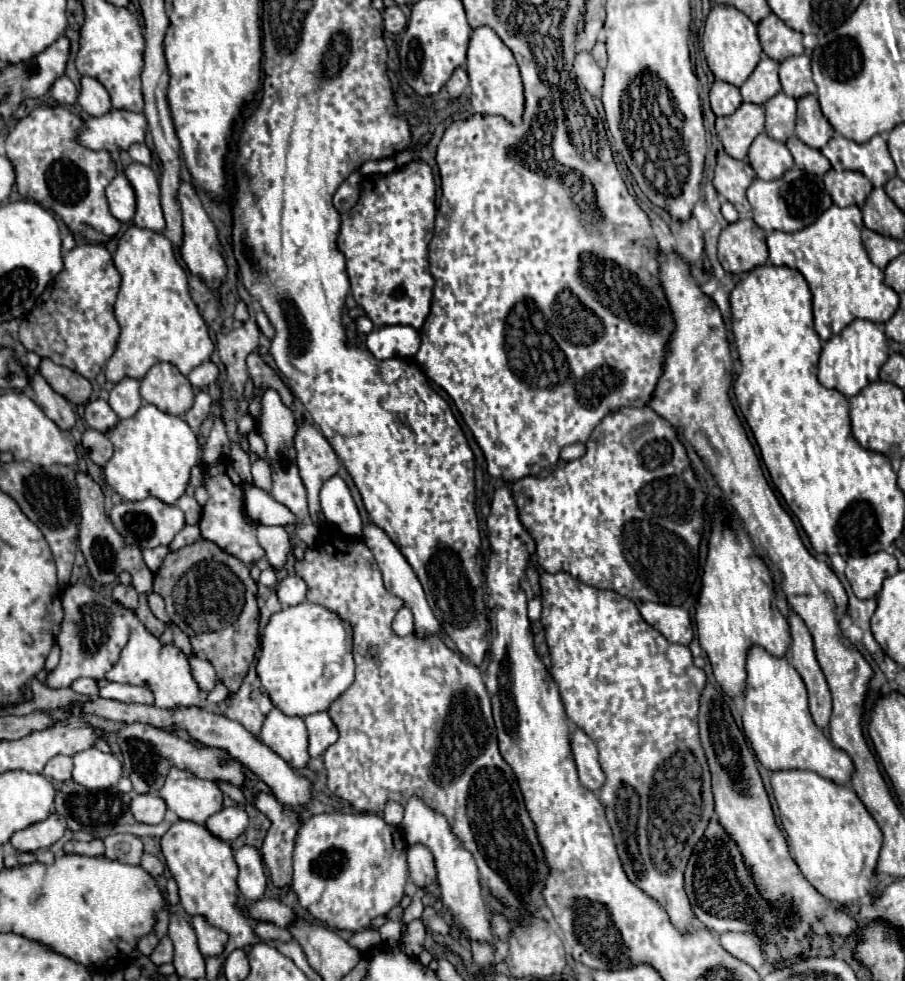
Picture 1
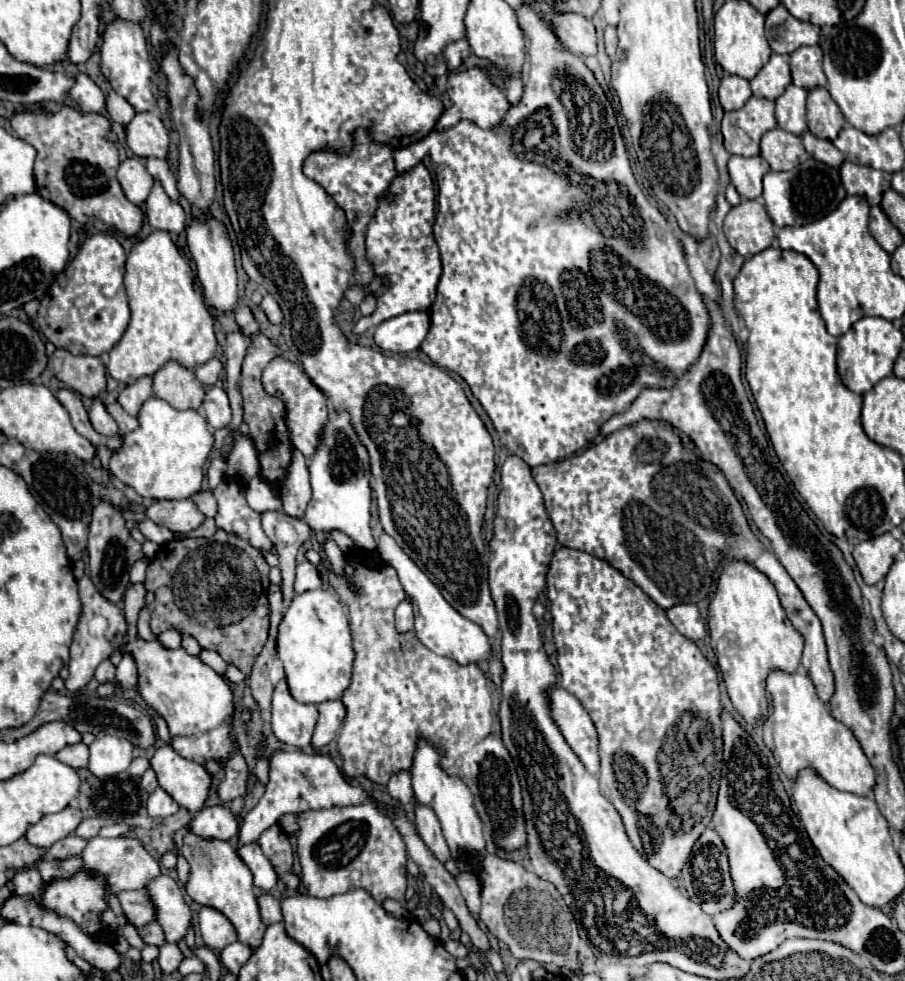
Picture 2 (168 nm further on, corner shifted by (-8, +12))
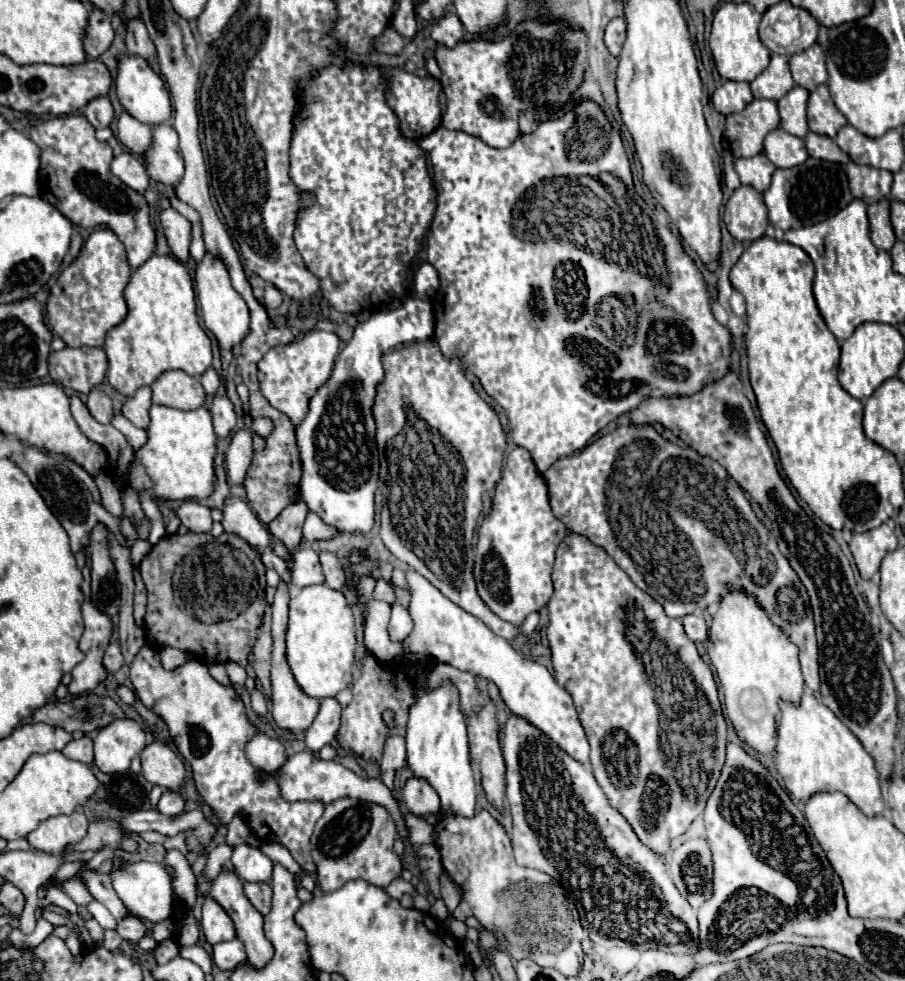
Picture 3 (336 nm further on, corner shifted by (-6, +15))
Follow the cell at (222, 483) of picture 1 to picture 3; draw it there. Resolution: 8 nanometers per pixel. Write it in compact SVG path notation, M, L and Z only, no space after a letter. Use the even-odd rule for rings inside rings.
M230 497L224 507L224 529L228 533L236 533L244 541L248 541L252 547L262 549L270 545L270 533L268 529L256 519L254 511L236 497Z

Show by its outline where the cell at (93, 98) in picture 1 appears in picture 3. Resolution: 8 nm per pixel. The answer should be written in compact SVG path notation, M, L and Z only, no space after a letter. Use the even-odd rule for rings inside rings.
M124 111L118 117L118 139L132 153L138 153L140 157L144 157L144 165L146 165L146 151L148 151L148 145L152 145L152 129L148 125L140 123L130 113Z

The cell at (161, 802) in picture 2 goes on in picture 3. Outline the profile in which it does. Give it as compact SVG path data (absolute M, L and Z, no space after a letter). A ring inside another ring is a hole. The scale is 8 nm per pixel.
M164 791L160 803L158 803L158 811L162 815L180 815L184 811L184 799L176 793L176 791Z

